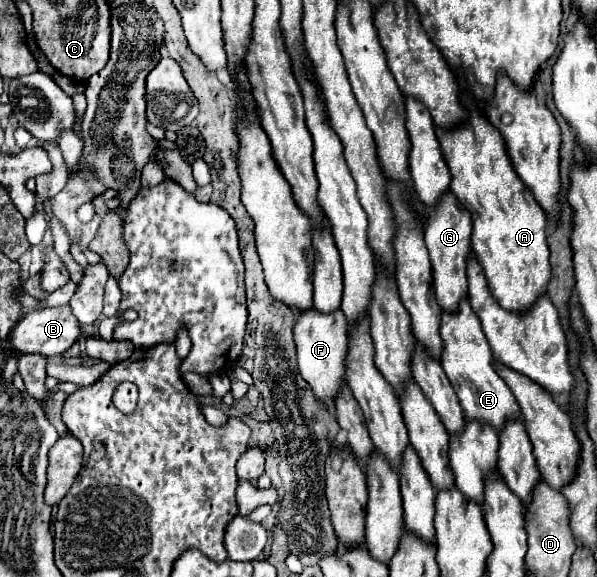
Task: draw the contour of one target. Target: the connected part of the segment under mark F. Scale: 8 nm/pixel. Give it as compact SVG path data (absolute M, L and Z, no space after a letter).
M318 310L302 312L294 324L294 340L298 348L300 376L310 384L320 404L334 402L340 390L346 386L346 356L348 356L346 316L340 310L334 314L322 314Z

